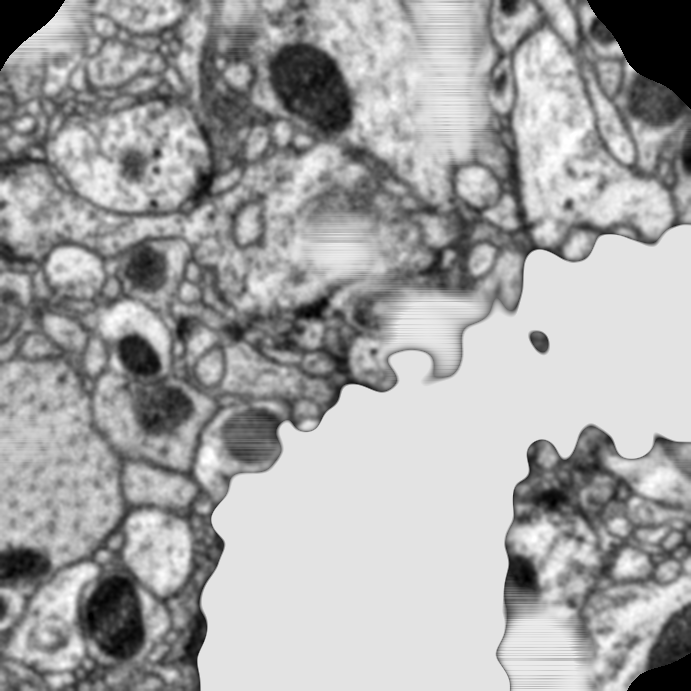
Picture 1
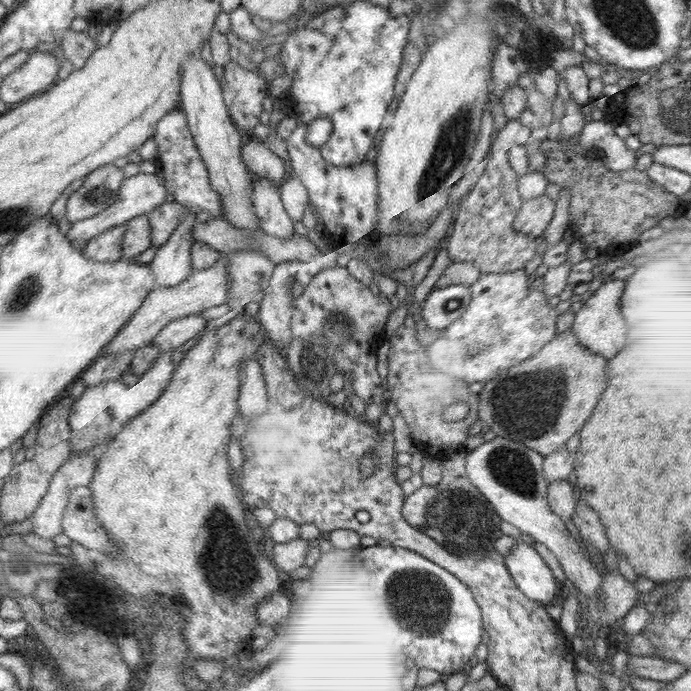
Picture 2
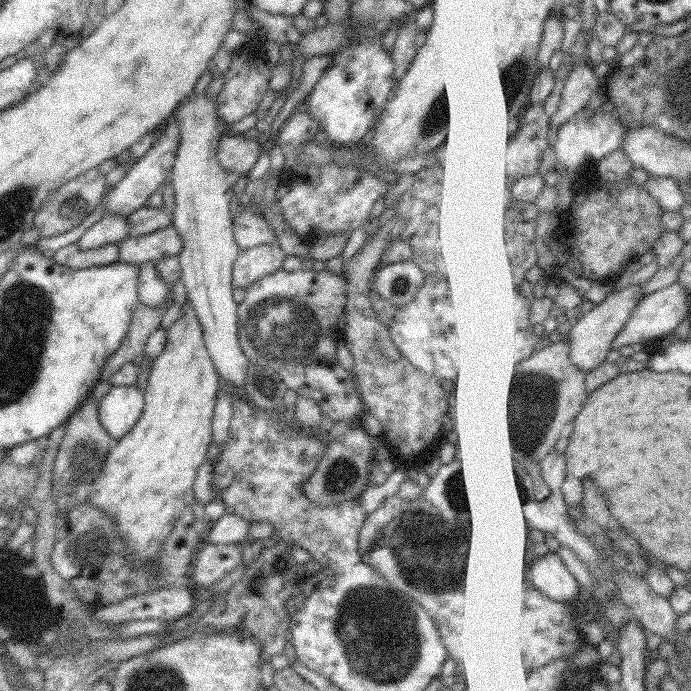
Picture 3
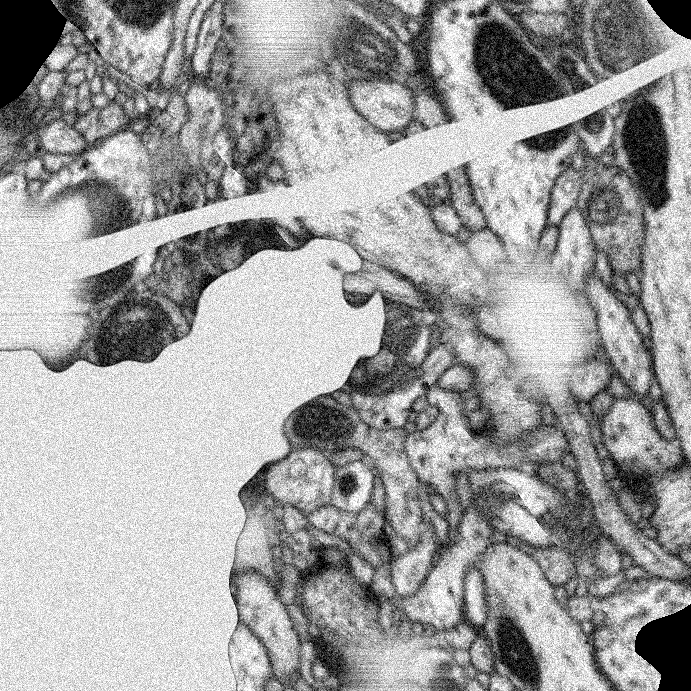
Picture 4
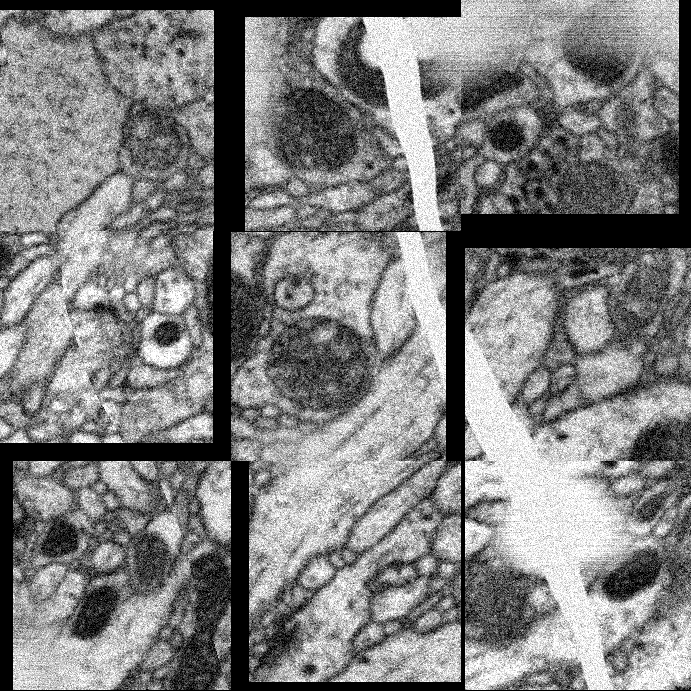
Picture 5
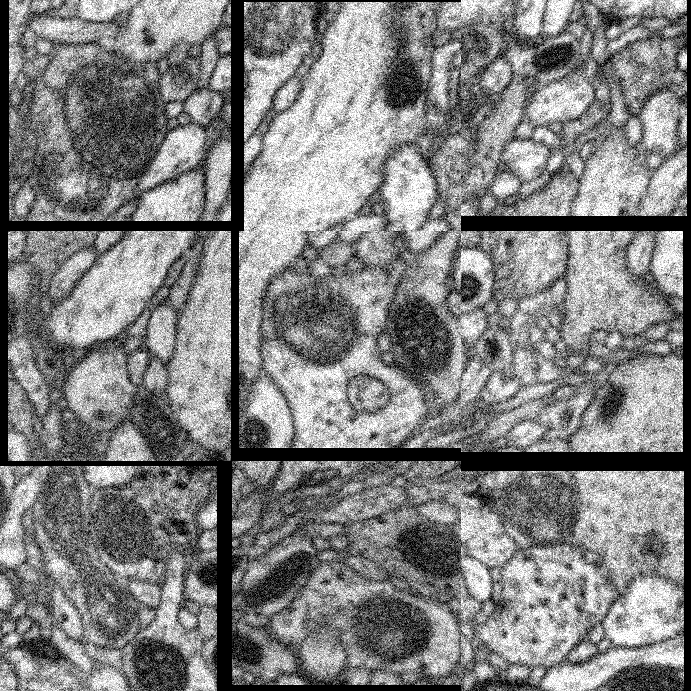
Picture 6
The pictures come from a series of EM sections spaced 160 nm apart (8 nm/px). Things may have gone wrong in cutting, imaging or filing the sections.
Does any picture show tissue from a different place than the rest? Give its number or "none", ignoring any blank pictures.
none

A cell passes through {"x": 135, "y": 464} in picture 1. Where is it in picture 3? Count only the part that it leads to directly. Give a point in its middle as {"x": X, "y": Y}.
{"x": 591, "y": 338}

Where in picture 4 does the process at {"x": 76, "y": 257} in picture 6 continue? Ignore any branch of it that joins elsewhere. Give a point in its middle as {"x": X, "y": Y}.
{"x": 564, "y": 195}

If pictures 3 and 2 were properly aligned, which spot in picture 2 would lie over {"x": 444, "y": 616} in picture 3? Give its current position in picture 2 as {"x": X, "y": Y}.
{"x": 476, "y": 585}

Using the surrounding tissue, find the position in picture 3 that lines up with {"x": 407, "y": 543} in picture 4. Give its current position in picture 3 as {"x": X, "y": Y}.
{"x": 426, "y": 204}

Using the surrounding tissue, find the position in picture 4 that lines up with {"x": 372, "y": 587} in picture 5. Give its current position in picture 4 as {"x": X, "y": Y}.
{"x": 616, "y": 391}

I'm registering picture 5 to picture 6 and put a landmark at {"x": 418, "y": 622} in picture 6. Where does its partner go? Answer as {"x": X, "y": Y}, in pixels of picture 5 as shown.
{"x": 356, "y": 62}

